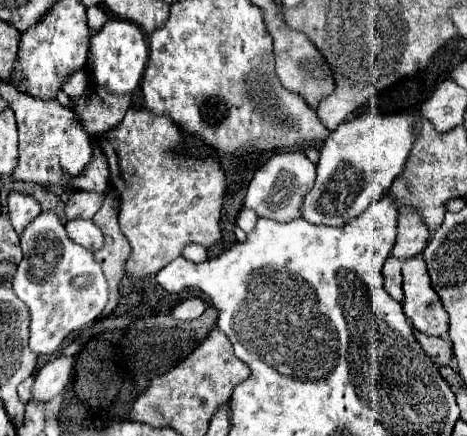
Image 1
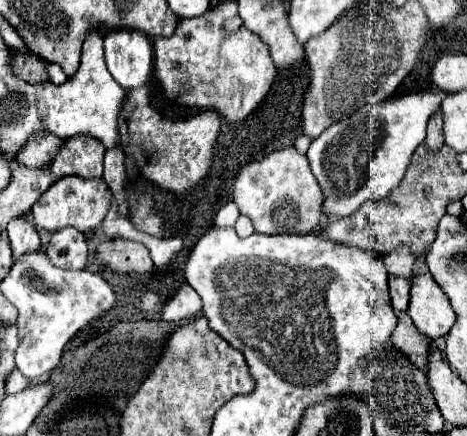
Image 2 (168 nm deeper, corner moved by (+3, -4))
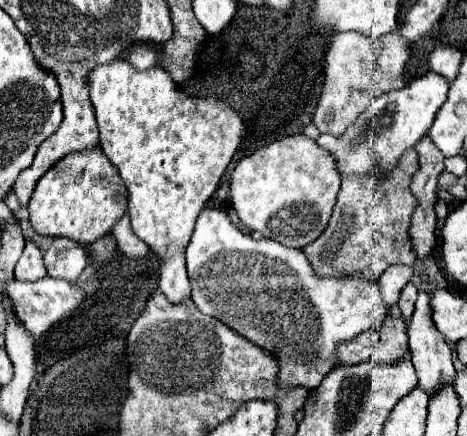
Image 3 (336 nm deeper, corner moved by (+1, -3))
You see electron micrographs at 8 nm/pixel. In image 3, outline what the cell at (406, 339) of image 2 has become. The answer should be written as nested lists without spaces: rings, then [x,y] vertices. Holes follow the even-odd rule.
[[[389,315],[381,329],[369,329],[349,343],[337,347],[339,365],[355,365],[363,361],[377,361],[391,365],[409,353],[407,323],[399,315]]]

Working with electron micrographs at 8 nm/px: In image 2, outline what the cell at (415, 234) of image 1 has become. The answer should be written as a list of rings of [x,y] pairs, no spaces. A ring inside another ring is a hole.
[[[401,246],[401,250],[395,250],[393,254],[387,254],[383,258],[383,262],[387,266],[387,274],[389,276],[405,276],[405,278],[411,278],[413,276],[415,258],[403,246]]]

